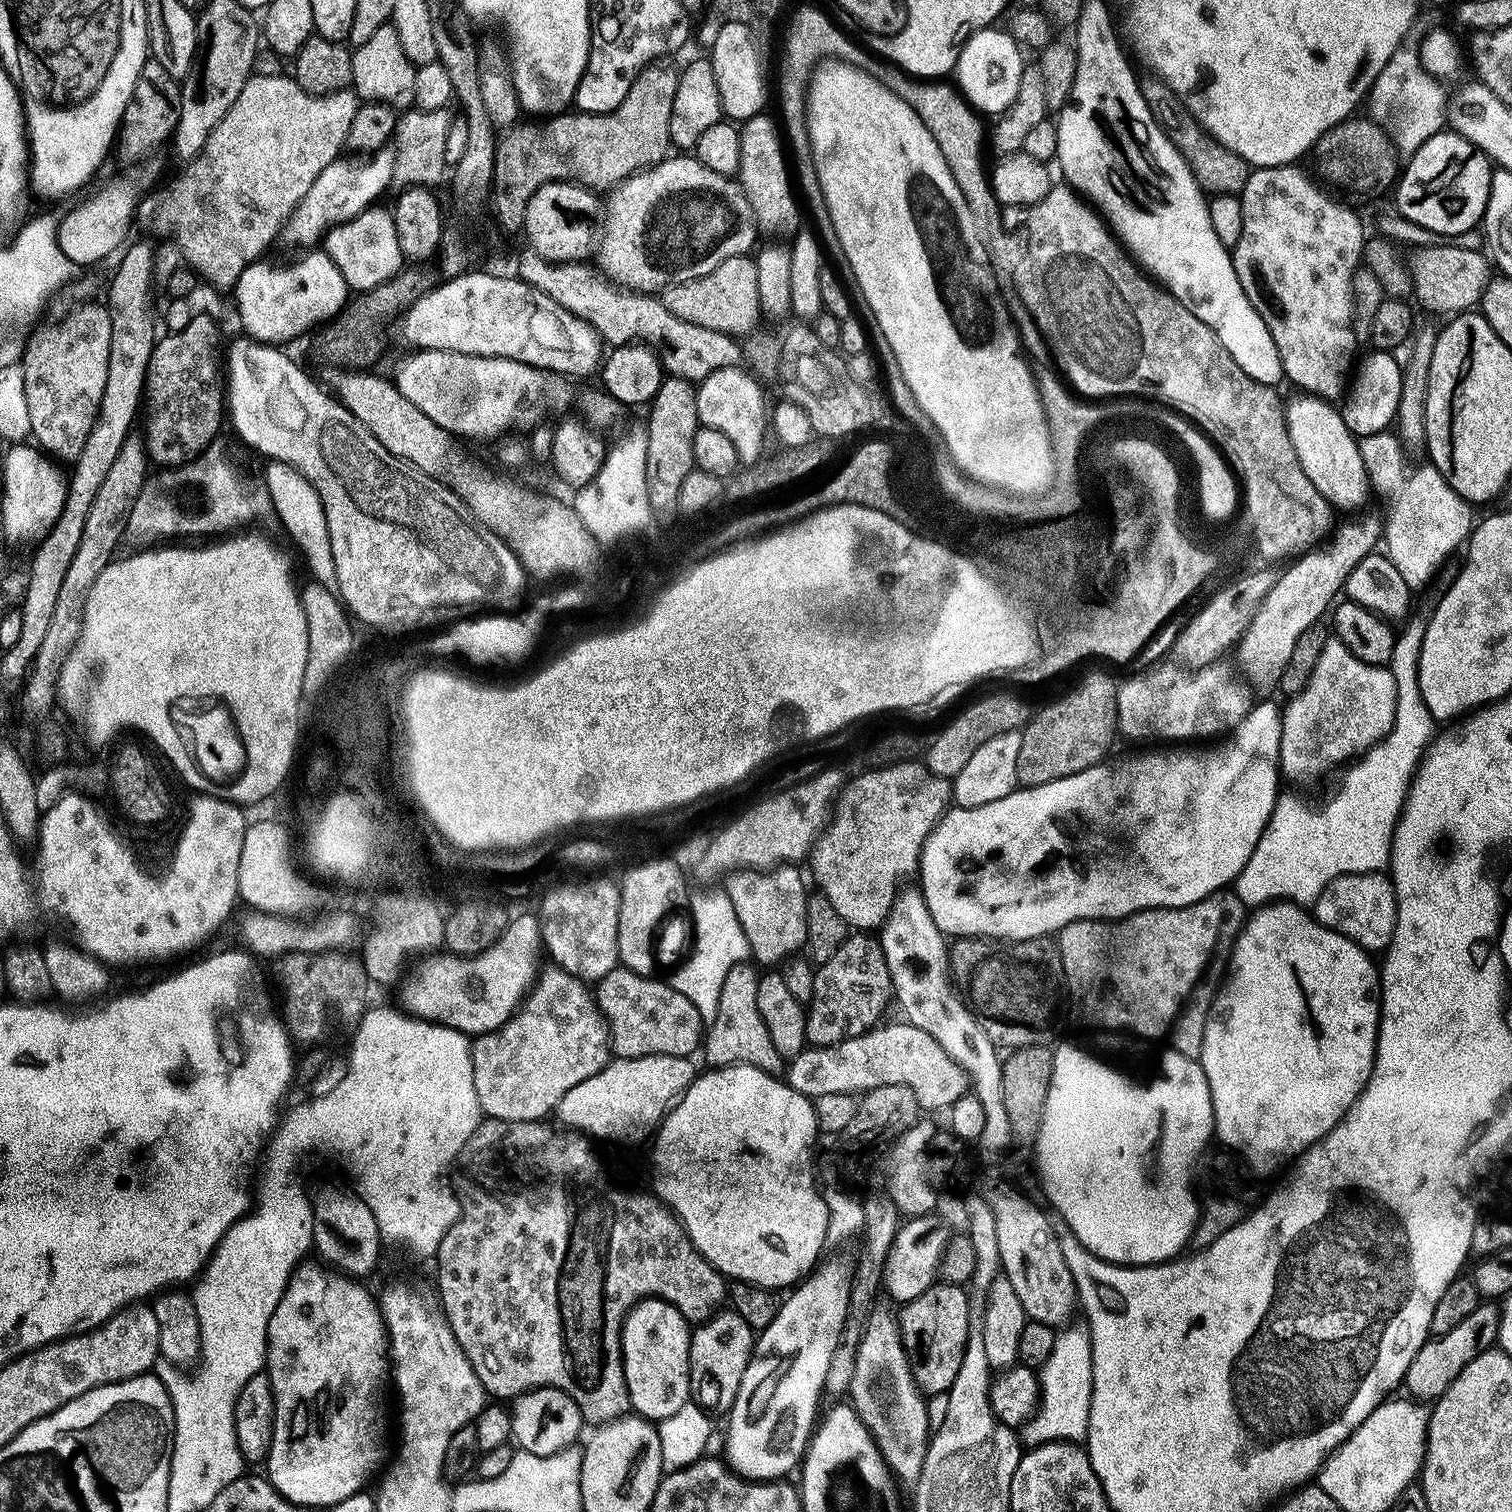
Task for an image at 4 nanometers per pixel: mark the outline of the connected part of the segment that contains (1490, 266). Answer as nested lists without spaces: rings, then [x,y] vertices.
[[[1436,242],[1416,252],[1414,260],[1414,300],[1428,312],[1459,314],[1475,309],[1494,278],[1494,264],[1483,251],[1463,248],[1460,242]]]

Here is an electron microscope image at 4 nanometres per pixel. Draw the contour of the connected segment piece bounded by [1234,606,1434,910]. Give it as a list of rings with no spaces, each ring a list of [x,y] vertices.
[[[1417,607],[1407,617],[1406,623],[1399,629],[1394,642],[1394,654],[1390,665],[1396,679],[1396,713],[1394,726],[1388,734],[1383,736],[1373,748],[1368,749],[1355,762],[1349,763],[1343,769],[1344,777],[1340,785],[1332,792],[1332,797],[1325,804],[1307,804],[1300,796],[1295,796],[1287,790],[1281,791],[1276,798],[1276,805],[1270,814],[1270,822],[1262,830],[1250,860],[1237,874],[1234,890],[1238,898],[1242,898],[1245,909],[1255,910],[1263,908],[1265,904],[1273,902],[1291,902],[1301,906],[1311,906],[1316,903],[1318,894],[1326,890],[1326,886],[1334,878],[1346,874],[1366,874],[1367,872],[1381,872],[1389,867],[1392,859],[1392,835],[1404,808],[1404,800],[1408,796],[1408,787],[1412,785],[1412,775],[1429,744],[1434,739],[1434,721],[1422,702],[1422,694],[1418,686],[1418,658],[1422,654],[1422,638],[1426,638],[1428,619],[1432,617],[1432,608]]]

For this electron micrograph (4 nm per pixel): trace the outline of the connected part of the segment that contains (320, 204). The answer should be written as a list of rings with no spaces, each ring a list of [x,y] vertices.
[[[385,146],[375,149],[369,156],[372,156],[369,160],[344,160],[345,158],[337,158],[334,162],[330,162],[330,166],[326,166],[326,170],[322,170],[322,174],[318,174],[318,178],[314,180],[314,186],[310,186],[306,198],[302,198],[302,202],[290,214],[286,225],[286,237],[288,236],[290,243],[308,244],[304,246],[319,245],[323,241],[324,235],[331,228],[347,220],[352,220],[366,209],[373,207],[379,201],[376,199],[387,188],[391,189],[393,187],[392,178],[394,176],[394,162],[396,161],[395,151],[391,147]]]

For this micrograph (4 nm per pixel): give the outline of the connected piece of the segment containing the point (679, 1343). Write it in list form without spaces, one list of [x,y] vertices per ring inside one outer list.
[[[659,1298],[639,1300],[625,1316],[620,1329],[620,1351],[624,1354],[624,1377],[630,1394],[630,1408],[637,1416],[643,1416],[651,1422],[670,1418],[681,1406],[690,1403],[690,1374],[688,1373],[688,1355],[692,1332],[690,1321],[674,1307]]]

